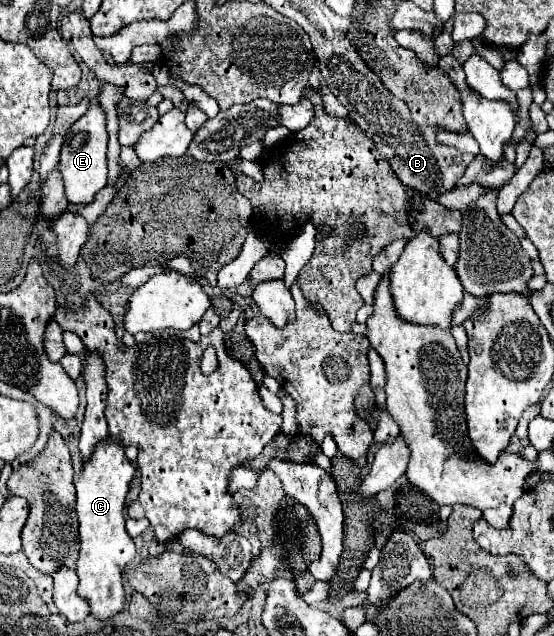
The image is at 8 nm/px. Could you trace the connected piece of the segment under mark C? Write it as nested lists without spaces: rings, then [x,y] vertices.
[[[106,437],[104,443],[96,445],[92,459],[84,463],[82,475],[76,481],[76,515],[80,523],[78,593],[90,601],[92,615],[98,619],[108,619],[124,609],[122,569],[136,557],[136,545],[124,529],[124,499],[132,475],[134,467],[124,455],[124,445]]]

